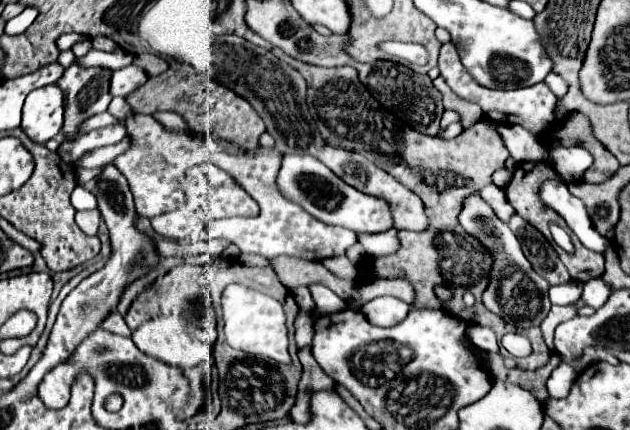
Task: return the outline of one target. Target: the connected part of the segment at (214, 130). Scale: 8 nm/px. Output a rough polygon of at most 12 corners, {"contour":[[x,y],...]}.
{"contour":[[183,63],[127,95],[135,113],[179,113],[189,131],[255,149],[266,131],[245,99],[195,87]]}

